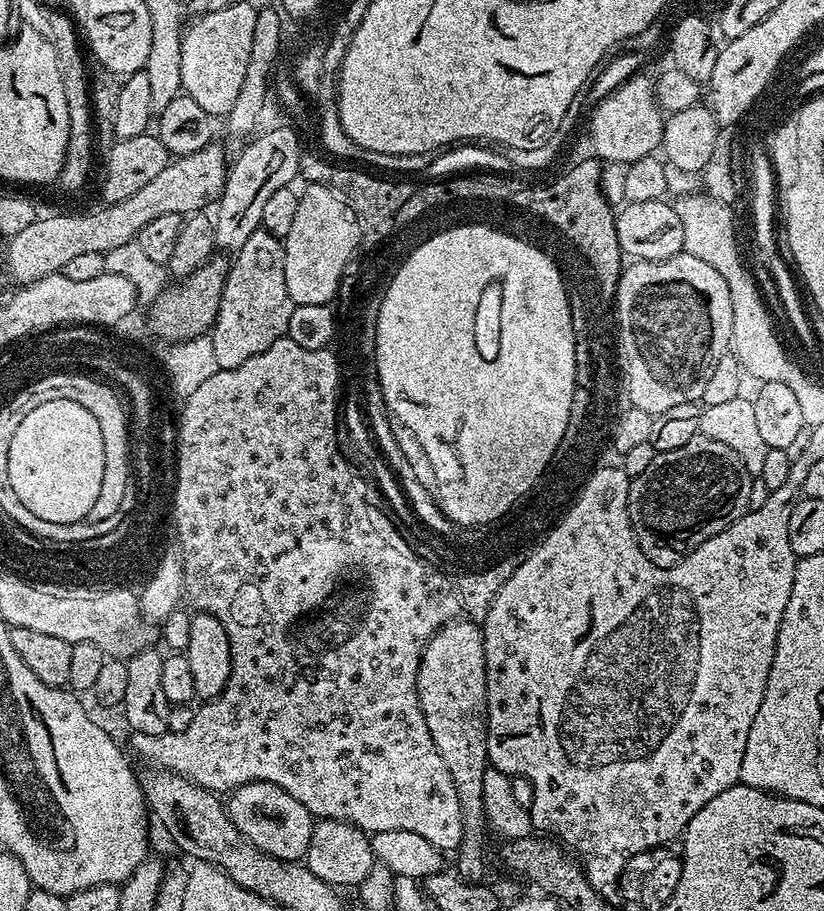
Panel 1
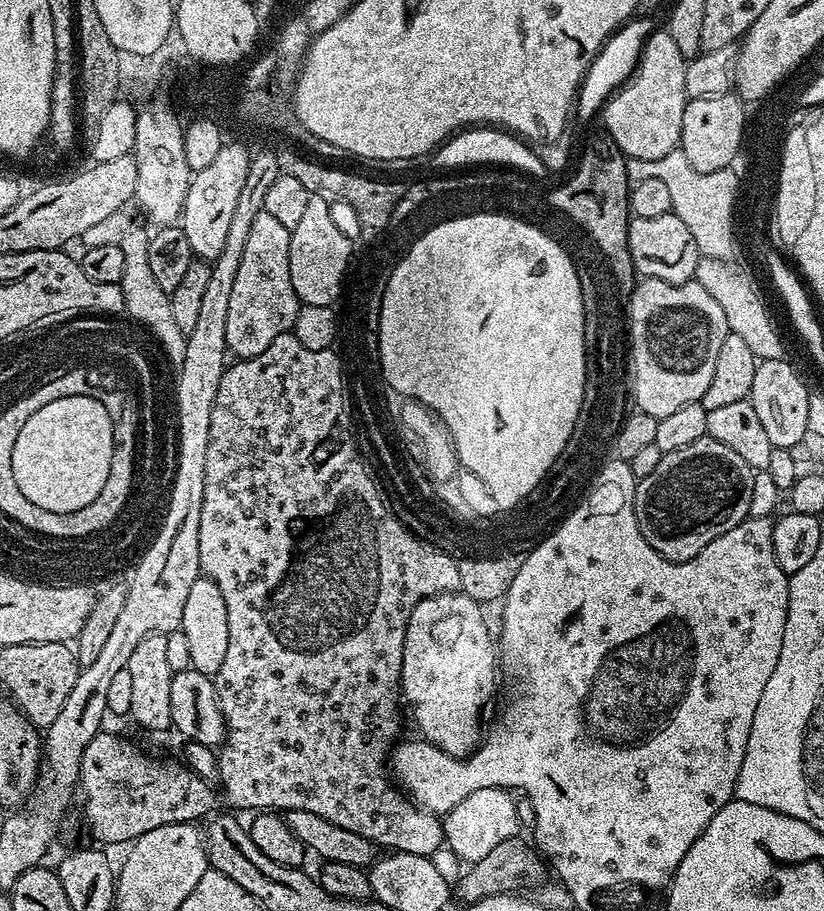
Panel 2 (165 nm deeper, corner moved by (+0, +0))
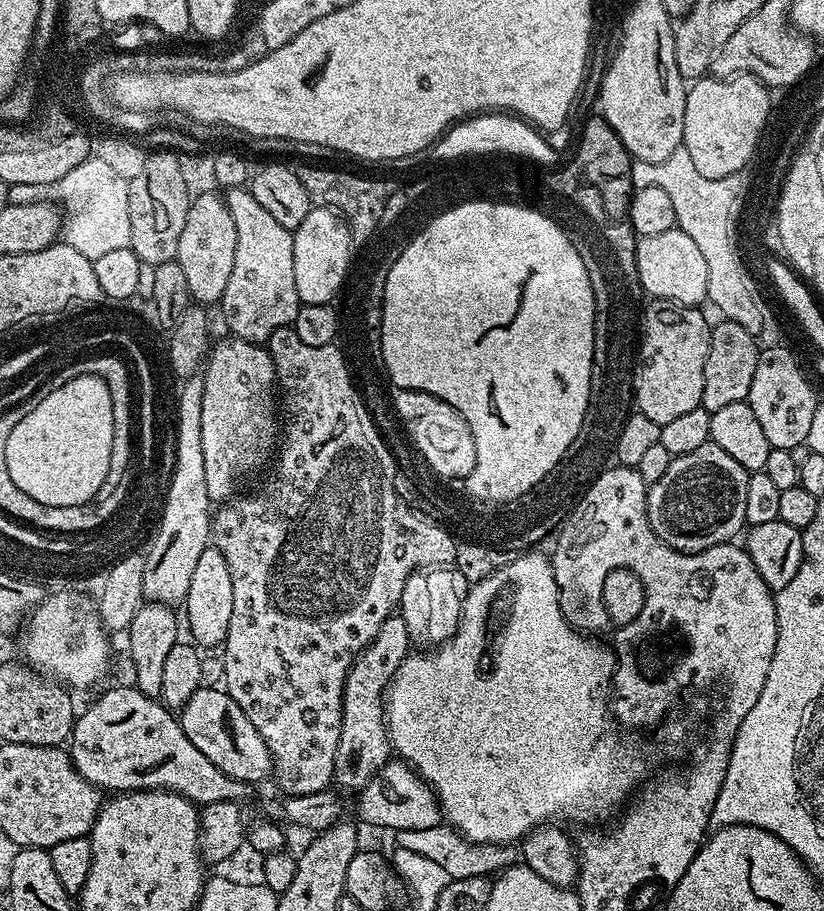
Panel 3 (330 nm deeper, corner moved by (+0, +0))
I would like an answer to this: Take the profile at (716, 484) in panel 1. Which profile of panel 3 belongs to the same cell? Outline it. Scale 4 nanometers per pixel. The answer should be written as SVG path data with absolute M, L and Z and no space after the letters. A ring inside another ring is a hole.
M711 442L698 446L691 454L682 454L672 457L670 466L666 466L666 474L658 478L658 482L648 485L648 517L650 526L666 546L670 546L679 552L701 552L710 546L727 544L737 539L736 535L745 531L746 525L746 482L748 471L722 446Z

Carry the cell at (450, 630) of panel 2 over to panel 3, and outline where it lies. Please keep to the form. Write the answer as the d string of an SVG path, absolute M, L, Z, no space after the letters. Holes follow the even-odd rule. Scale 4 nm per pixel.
M433 566L413 572L403 587L399 607L409 639L413 643L438 646L455 634L461 616L465 584L461 572L454 566Z

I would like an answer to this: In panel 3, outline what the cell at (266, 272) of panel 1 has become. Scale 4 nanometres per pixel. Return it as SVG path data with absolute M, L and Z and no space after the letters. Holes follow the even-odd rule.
M247 187L227 189L230 218L234 218L236 249L234 270L218 305L233 337L263 345L274 330L295 325L300 309L298 286L294 282L294 242L292 232L254 202Z

